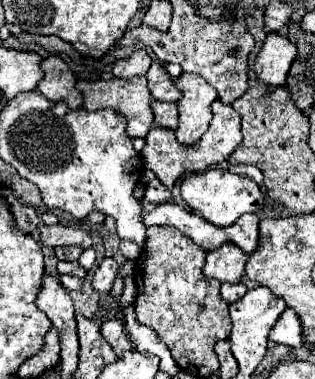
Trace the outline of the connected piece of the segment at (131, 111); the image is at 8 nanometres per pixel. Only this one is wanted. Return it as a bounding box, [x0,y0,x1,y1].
[78,77,154,139]

